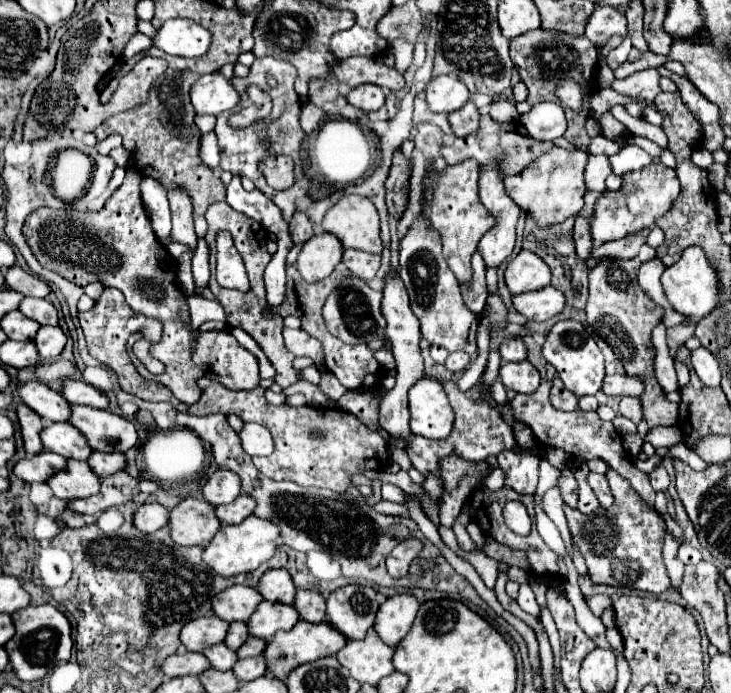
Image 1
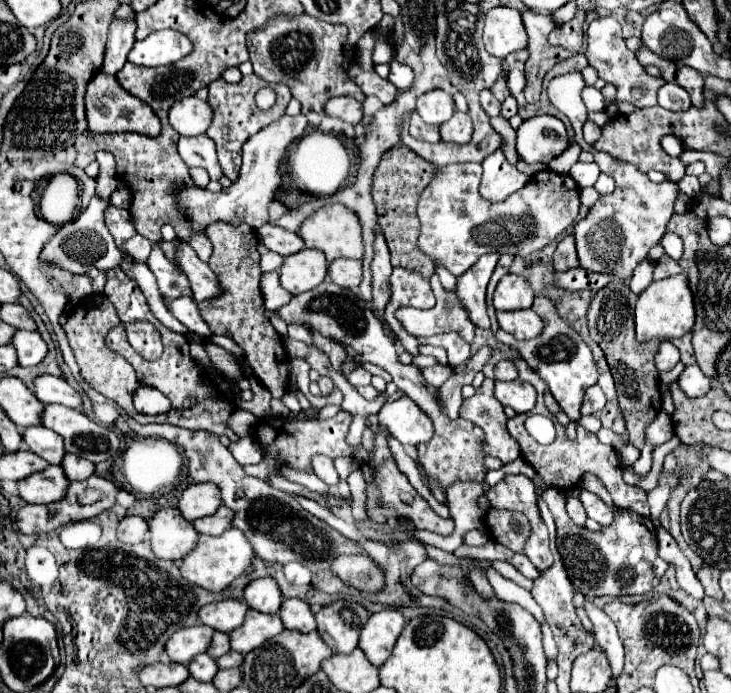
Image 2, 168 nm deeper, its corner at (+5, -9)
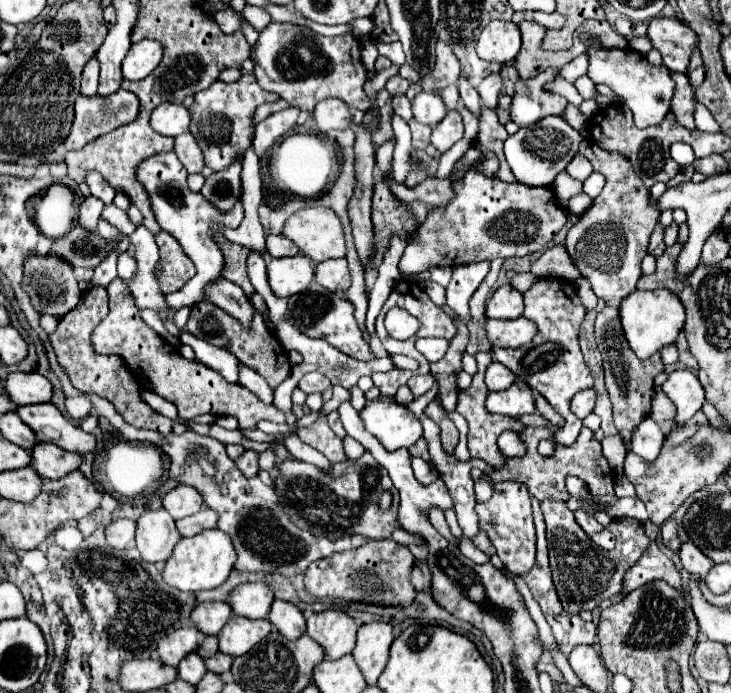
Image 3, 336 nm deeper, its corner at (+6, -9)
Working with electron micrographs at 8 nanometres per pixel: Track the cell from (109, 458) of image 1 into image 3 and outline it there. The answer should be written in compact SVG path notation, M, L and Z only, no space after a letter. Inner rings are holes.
M36 444L32 448L32 466L36 466L36 472L42 478L48 480L60 480L68 472L78 470L82 464L82 456L76 452L64 452L62 448L56 448L56 444Z

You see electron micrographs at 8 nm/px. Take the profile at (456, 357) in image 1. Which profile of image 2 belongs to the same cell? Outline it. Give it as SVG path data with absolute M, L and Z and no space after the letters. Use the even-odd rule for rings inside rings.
M437 364L437 366L431 366L431 368L423 368L423 378L429 386L433 388L441 388L441 384L453 374L453 368L451 366L443 366L443 364Z

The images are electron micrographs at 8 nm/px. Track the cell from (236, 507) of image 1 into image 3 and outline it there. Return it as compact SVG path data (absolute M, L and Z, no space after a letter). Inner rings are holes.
M204 508L194 516L188 516L184 520L176 520L176 526L182 536L194 536L206 528L216 528L216 520L218 520L216 512L212 512L210 508Z

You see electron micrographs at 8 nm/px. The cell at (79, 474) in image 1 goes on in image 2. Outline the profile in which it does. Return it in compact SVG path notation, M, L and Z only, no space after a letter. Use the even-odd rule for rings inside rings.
M47 466L45 470L19 480L17 494L27 504L49 504L65 494L67 484L69 480L65 480L65 474L59 466Z

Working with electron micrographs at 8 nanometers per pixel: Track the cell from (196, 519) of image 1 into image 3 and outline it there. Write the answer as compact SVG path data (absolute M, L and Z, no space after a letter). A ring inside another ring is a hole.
M144 512L138 518L136 546L146 562L166 562L180 540L182 536L176 532L176 522L172 516L168 516L168 512Z

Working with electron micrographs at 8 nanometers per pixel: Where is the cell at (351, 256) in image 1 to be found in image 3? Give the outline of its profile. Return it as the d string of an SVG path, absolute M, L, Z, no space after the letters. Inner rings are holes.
M346 258L326 260L326 262L318 264L316 266L316 280L332 292L346 292L352 282Z

